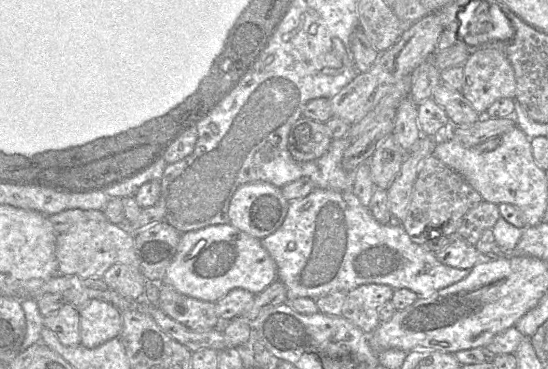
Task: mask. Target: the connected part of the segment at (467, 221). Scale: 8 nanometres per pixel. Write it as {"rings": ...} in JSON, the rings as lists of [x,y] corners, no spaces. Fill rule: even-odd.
{"rings":[[[485,200],[481,201],[463,216],[455,235],[449,237],[459,237],[475,246],[480,240],[482,232],[492,229],[501,217],[498,205]]]}

